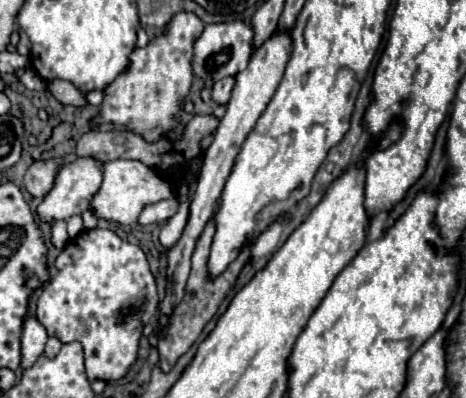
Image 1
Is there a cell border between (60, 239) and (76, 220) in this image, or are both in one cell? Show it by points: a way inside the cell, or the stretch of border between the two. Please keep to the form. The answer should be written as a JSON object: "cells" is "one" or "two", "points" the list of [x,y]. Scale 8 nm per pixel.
{"cells":"two","points":[[66,221],[69,238],[71,238],[71,240]]}

